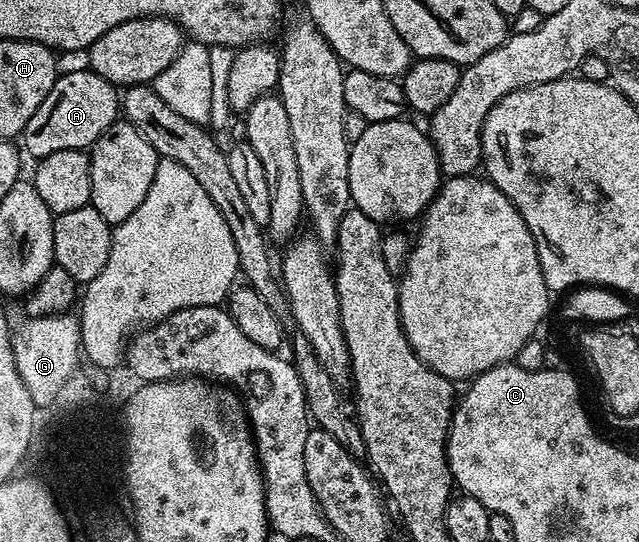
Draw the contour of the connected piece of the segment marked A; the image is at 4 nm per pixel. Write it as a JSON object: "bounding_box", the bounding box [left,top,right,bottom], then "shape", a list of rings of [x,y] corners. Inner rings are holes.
{"bounding_box":[19,70,119,161],"shape":[[[91,70],[58,74],[55,85],[51,85],[51,93],[47,93],[43,105],[31,113],[31,121],[27,121],[19,139],[25,142],[24,154],[34,155],[34,160],[40,161],[51,153],[92,148],[98,137],[118,119],[119,91],[114,84]]]}

